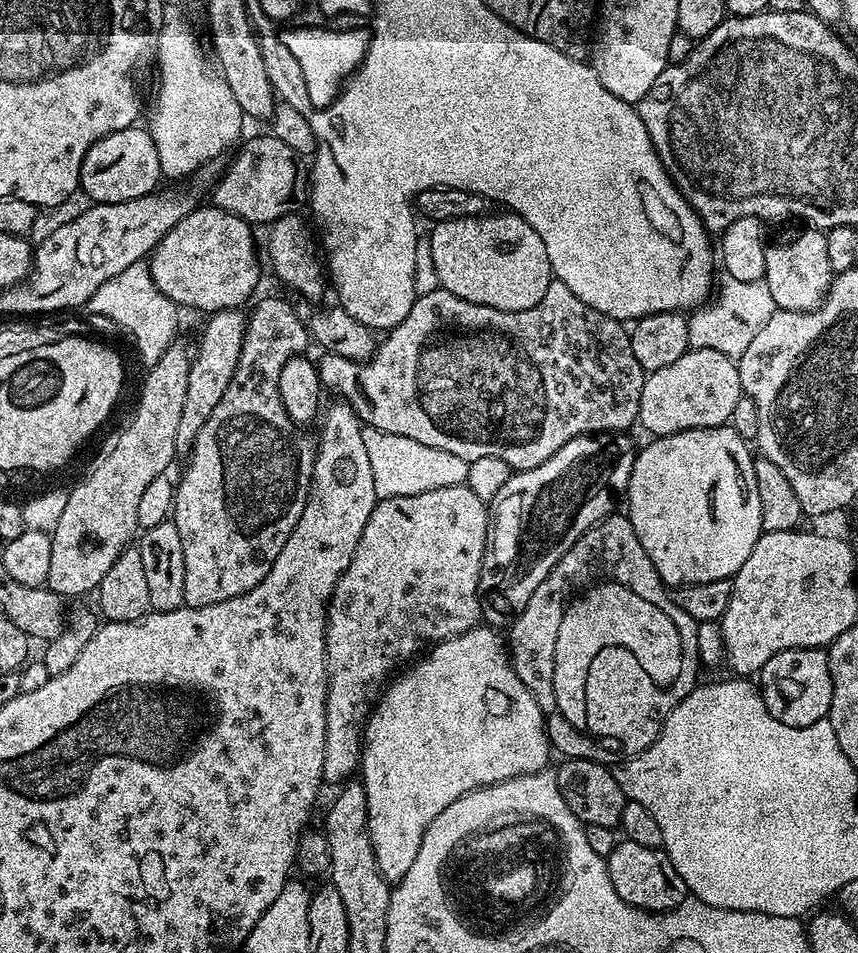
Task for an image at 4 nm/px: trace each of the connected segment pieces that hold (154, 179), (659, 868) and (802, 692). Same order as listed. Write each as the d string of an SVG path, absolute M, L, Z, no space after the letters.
M140 127L111 132L90 146L80 171L80 188L89 196L89 201L98 204L130 202L157 191L159 184L156 183L162 180L158 150L149 129Z
M624 838L606 859L610 882L614 882L618 898L622 898L630 906L645 908L647 912L667 912L689 899L686 882L682 882L678 870L674 870L674 862L670 862L663 848L638 846L638 842Z
M787 648L782 654L774 654L766 666L758 673L758 687L762 698L766 702L766 710L791 728L810 726L814 722L825 719L828 715L828 707L832 701L832 679L830 678L830 666L828 654L824 648Z

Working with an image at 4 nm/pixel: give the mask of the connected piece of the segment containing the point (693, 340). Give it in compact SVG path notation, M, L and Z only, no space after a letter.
M722 270L717 273L716 284L719 284L718 292L716 294L715 291L713 300L689 315L689 347L718 350L719 353L738 360L750 346L751 339L770 322L770 318L778 309L774 298L771 297L770 286L764 280L739 281L738 278L731 277L729 272Z

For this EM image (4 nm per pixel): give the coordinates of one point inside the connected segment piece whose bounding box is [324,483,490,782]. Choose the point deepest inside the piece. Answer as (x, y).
(414, 581)

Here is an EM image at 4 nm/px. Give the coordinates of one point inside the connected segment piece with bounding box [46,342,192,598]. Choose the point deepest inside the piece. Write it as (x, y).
(101, 512)

